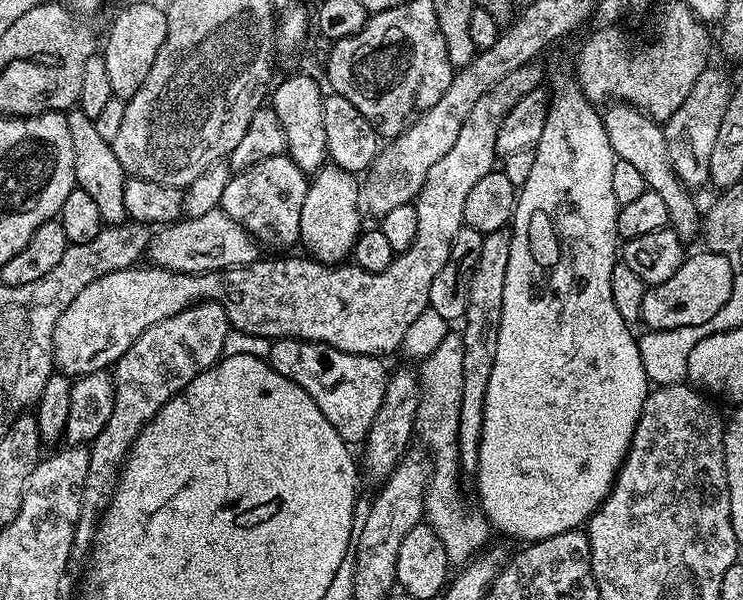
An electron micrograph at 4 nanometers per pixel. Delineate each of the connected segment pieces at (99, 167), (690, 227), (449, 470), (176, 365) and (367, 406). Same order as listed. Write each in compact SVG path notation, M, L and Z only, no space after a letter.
M72 110L67 113L70 126L70 143L74 146L74 178L79 191L90 194L90 199L102 214L105 225L122 224L128 220L126 202L123 201L126 173L122 170L122 162L114 158L114 150L106 138L98 134L96 122L85 112Z
M612 102L603 109L606 138L610 138L610 146L614 150L617 160L630 162L646 178L648 191L658 194L666 201L668 211L668 227L674 230L680 241L685 244L701 233L702 208L696 205L696 200L690 188L676 176L666 150L666 138L663 127L657 121L650 119L644 112L640 112L633 104Z
M449 332L438 350L419 361L420 401L416 411L414 436L428 447L431 472L424 495L424 520L442 538L449 565L463 566L489 543L490 525L479 511L468 512L460 493L460 455L458 454L458 406L462 402L463 337Z
M201 300L199 304L193 304L192 307L170 318L162 318L162 322L154 322L154 326L147 328L136 339L134 346L130 346L130 350L126 350L126 354L118 358L118 362L111 369L114 408L110 410L110 420L106 422L106 426L102 426L102 434L94 437L88 448L90 466L86 474L86 486L82 490L82 514L76 523L76 537L72 543L77 553L87 553L91 549L92 542L96 538L96 526L100 522L100 517L108 509L112 495L116 492L116 481L120 479L120 469L123 468L124 459L128 456L128 451L132 449L132 444L138 438L138 434L160 413L160 407L163 404L170 402L170 398L174 398L190 382L194 382L198 374L212 368L216 365L216 361L225 355L223 342L229 331L227 310L214 300Z
M294 338L271 341L266 359L275 372L290 378L290 382L302 386L302 390L306 390L306 394L310 394L310 398L314 398L318 410L322 410L322 414L326 414L326 422L330 422L330 426L334 426L334 430L338 430L338 434L344 439L345 444L356 446L367 440L368 431L374 422L374 414L378 414L378 406L382 406L382 398L386 394L390 375L389 369L384 369L385 361L383 359L362 354L350 354L338 350L334 346Z

